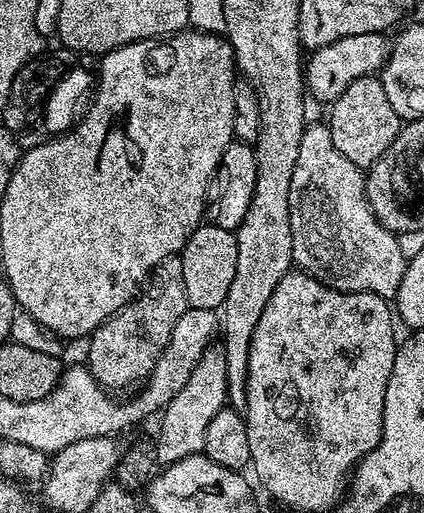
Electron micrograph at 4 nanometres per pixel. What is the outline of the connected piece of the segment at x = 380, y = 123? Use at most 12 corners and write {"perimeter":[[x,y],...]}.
{"perimeter":[[378,76],[332,103],[332,142],[369,168],[404,125]]}

